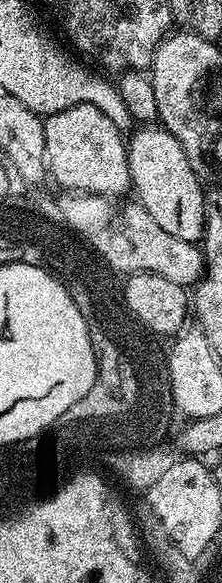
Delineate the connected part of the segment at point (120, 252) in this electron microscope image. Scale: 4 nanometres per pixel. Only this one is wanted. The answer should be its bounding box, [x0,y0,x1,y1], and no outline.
[83,197,204,288]

